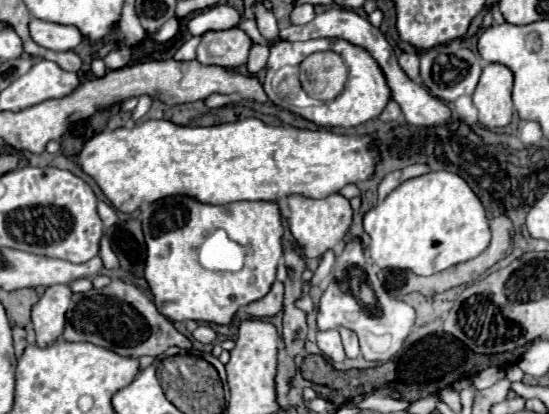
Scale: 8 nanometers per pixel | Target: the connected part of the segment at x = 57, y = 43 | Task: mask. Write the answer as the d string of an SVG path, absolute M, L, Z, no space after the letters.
M32 18L30 24L30 36L38 46L50 48L50 50L74 50L82 42L82 34L78 32L76 26L64 26L64 24L54 24L46 20Z

